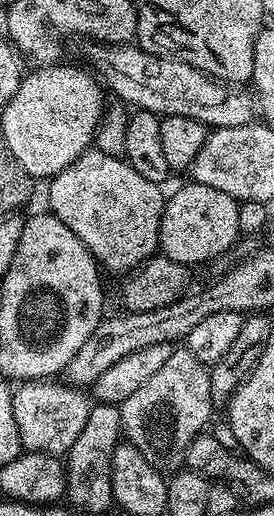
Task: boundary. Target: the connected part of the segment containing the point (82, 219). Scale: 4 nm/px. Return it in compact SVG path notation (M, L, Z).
M90 148L55 175L48 186L48 209L83 240L106 271L124 275L158 253L166 195L161 195L158 183L143 180L124 158L103 156L103 152Z

